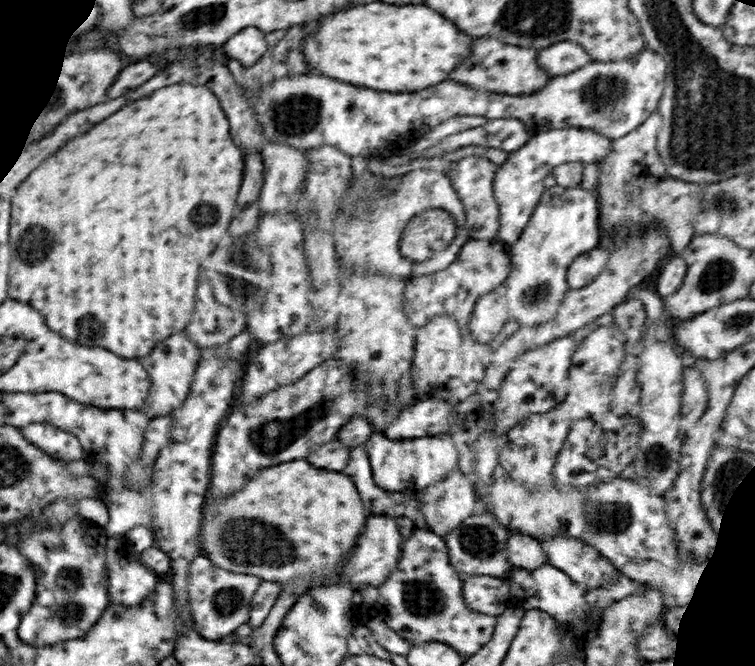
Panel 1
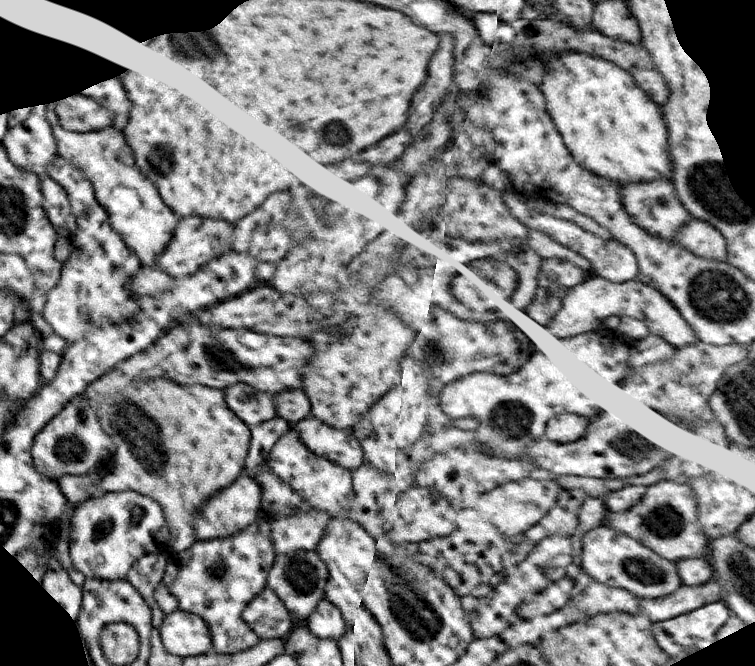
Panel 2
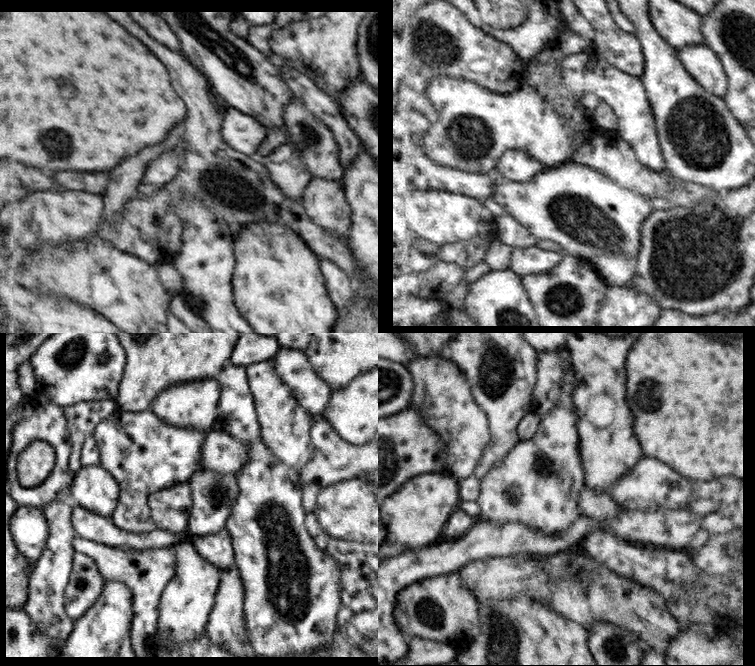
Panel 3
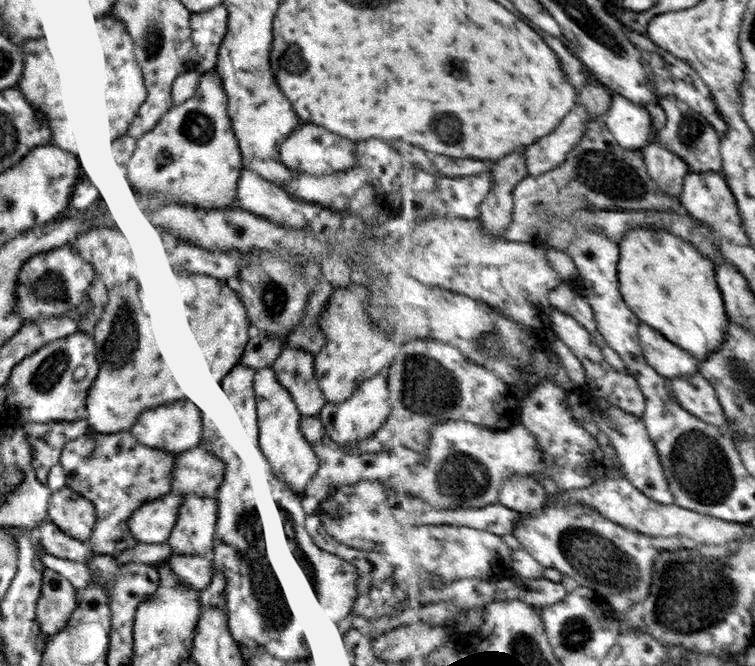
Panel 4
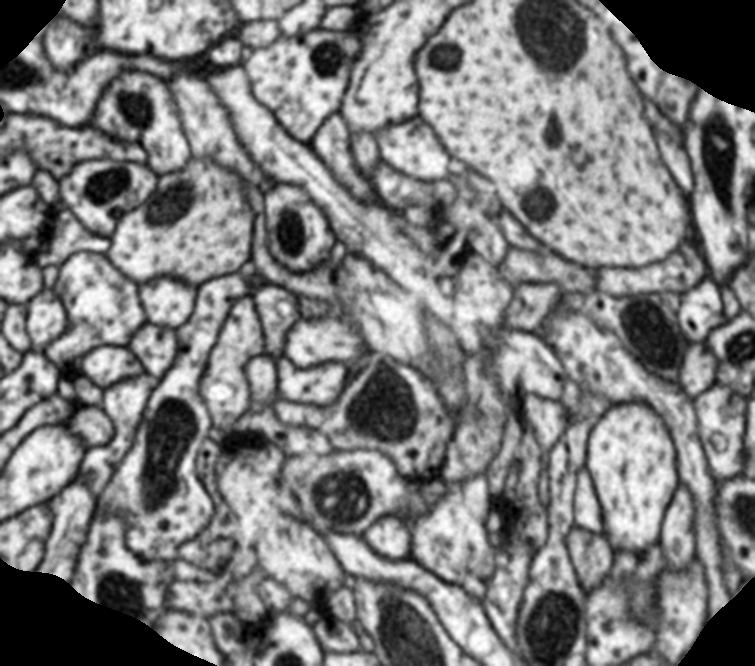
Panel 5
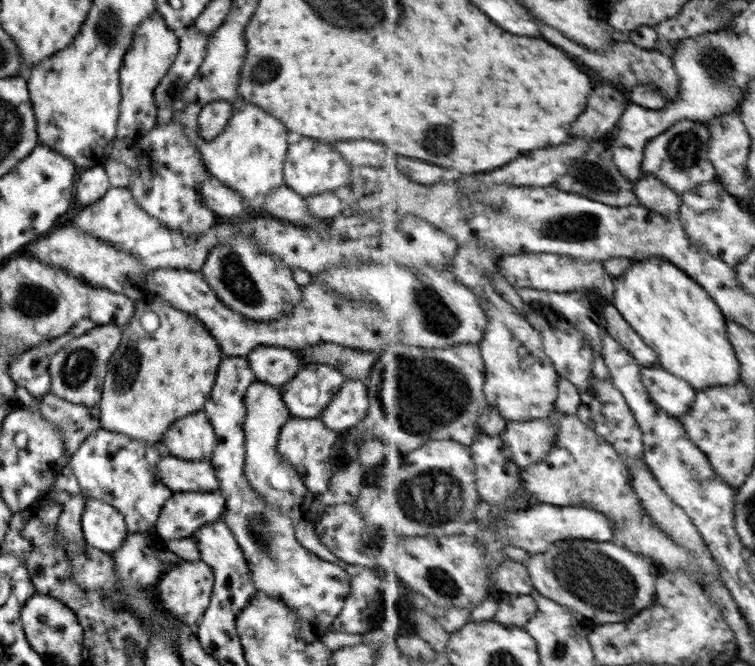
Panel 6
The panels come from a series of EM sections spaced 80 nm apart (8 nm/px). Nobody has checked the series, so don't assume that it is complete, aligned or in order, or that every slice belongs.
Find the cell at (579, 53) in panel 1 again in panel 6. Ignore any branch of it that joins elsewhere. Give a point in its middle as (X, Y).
(675, 396)

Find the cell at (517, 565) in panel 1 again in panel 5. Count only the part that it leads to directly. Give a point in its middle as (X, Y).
(91, 425)

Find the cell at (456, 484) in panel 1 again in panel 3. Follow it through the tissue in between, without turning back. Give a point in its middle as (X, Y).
(222, 453)

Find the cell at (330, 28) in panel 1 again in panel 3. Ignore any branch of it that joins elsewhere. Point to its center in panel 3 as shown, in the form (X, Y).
(280, 289)

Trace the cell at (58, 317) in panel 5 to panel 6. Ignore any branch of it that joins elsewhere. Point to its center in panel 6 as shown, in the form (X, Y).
(103, 528)

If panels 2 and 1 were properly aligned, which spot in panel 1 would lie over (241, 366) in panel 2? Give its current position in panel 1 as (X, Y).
(294, 430)

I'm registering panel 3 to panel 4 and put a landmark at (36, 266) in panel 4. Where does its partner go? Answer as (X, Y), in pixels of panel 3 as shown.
(406, 596)

